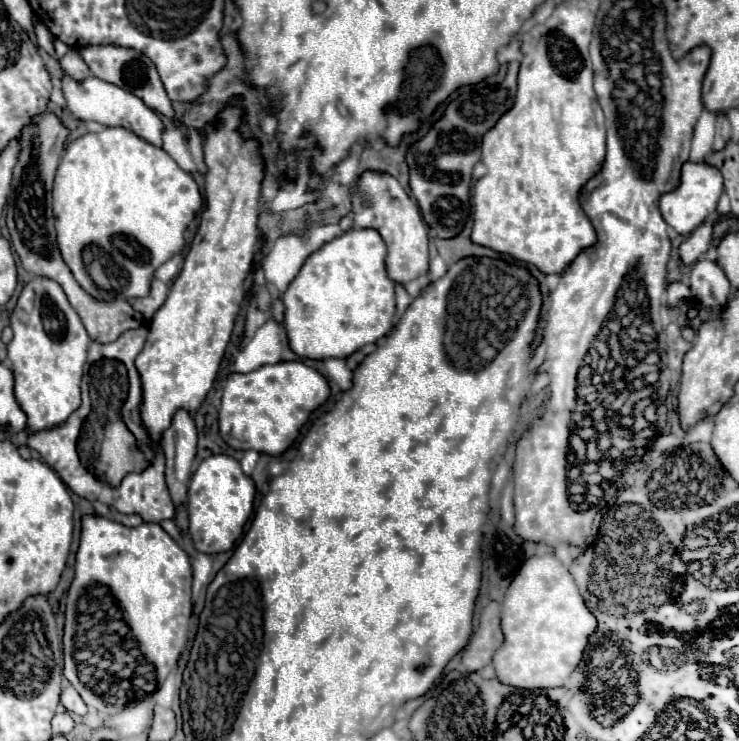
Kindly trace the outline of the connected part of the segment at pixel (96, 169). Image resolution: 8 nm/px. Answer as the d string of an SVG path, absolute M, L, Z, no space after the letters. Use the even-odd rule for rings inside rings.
M106 127L100 133L86 133L76 141L72 141L66 147L62 161L58 165L52 198L53 214L56 217L55 230L58 233L58 247L62 259L70 267L80 287L98 301L114 301L118 297L122 299L146 297L150 293L150 281L154 277L154 271L170 257L182 251L184 231L202 207L202 197L192 175L182 171L164 149L146 143L144 139L140 139L138 135L134 135L124 127ZM92 243L110 253L114 263L128 271L128 279L120 293L104 291L90 279L82 263L82 251Z

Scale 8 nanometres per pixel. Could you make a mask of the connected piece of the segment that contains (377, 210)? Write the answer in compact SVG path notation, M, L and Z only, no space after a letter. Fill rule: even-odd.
M364 171L358 179L358 185L352 189L350 201L352 201L354 225L372 227L384 237L388 247L386 269L392 281L406 285L408 281L428 271L428 225L426 221L422 221L418 207L410 201L408 193L392 175L378 171ZM366 195L372 195L370 201Z

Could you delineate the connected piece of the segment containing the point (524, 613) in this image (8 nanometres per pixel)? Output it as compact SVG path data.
M548 553L542 557L530 557L510 583L502 603L502 631L504 643L492 661L498 681L518 689L554 689L564 687L582 661L588 639L596 631L596 617L584 605L570 571L552 553Z

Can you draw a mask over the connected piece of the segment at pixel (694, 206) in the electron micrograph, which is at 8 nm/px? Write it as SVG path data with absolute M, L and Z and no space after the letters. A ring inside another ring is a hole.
M686 161L682 163L682 169L680 169L680 183L674 191L670 193L664 193L660 197L660 211L662 211L662 217L668 225L672 225L676 229L676 233L680 235L688 235L692 233L698 225L704 223L704 219L716 211L716 205L718 205L718 199L722 195L722 173L708 165L708 163L692 163L692 161Z

